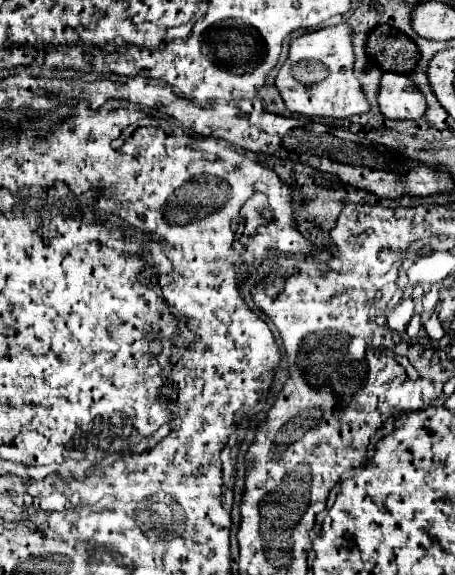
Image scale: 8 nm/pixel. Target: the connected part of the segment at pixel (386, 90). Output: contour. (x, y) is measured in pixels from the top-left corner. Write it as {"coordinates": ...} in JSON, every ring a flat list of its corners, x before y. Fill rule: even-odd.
{"coordinates":[[385,72,379,86,379,110,391,120,411,120,425,112,425,98,407,76]]}

